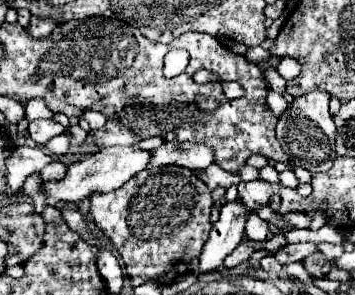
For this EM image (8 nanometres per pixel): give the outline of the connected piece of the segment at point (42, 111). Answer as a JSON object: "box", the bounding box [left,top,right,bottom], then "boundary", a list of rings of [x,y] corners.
{"box":[25,100,53,122],"boundary":[[[29,100],[27,104],[25,104],[25,118],[29,120],[29,122],[33,122],[33,120],[39,120],[39,118],[53,118],[53,112],[45,106],[45,100]]]}

